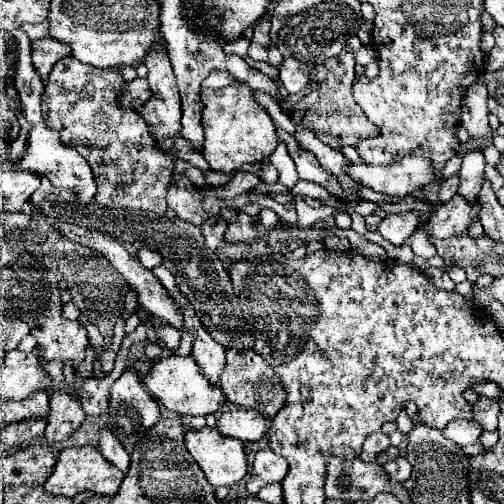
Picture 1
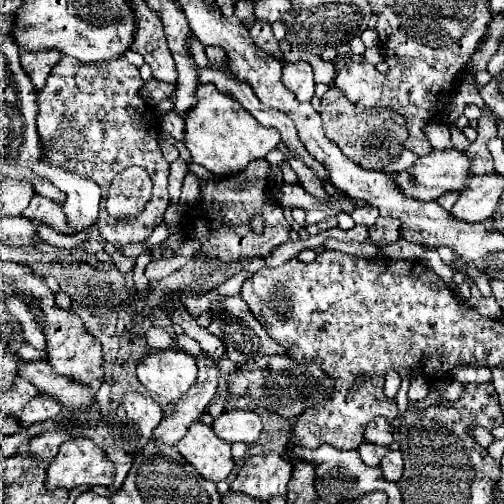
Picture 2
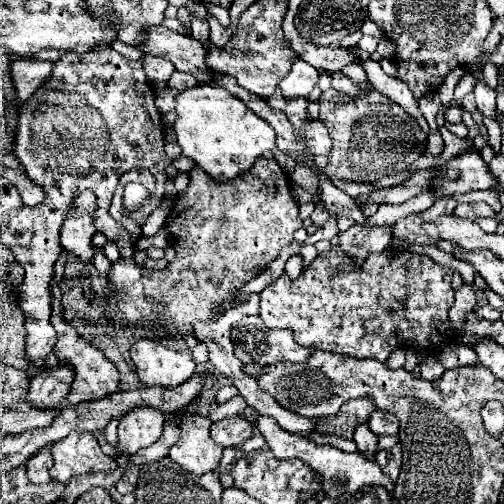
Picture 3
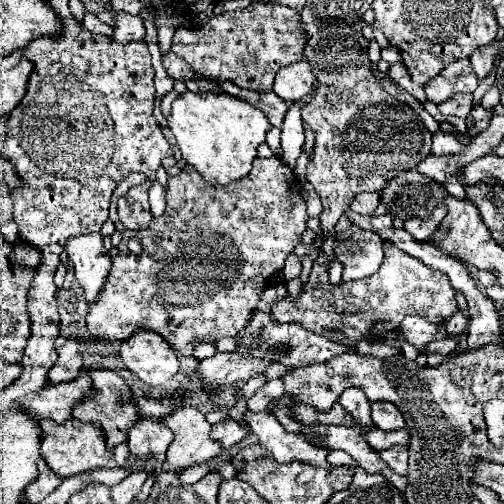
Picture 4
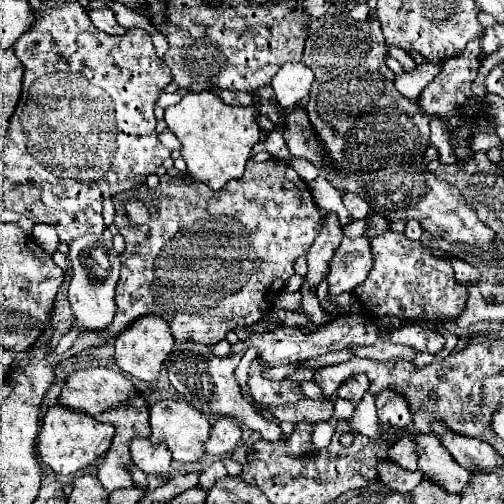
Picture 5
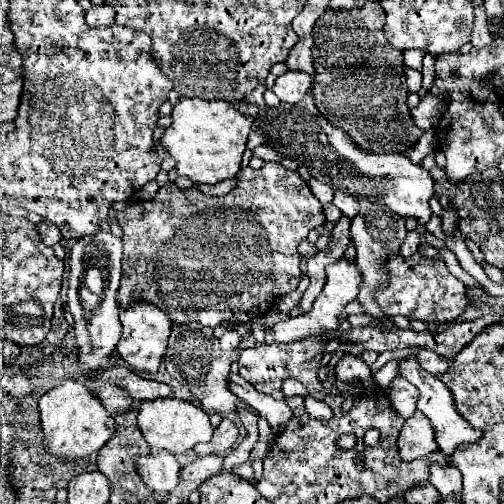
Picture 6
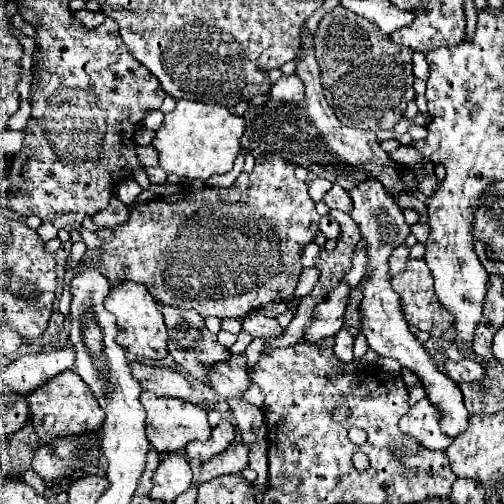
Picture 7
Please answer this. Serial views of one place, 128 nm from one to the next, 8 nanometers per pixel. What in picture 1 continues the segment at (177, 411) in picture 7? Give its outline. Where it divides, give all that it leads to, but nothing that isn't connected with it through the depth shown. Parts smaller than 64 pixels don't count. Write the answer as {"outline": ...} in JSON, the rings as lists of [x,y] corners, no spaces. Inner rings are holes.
{"outline":[[[216,428],[188,430],[184,444],[212,486],[232,486],[246,474],[242,440],[222,436]]]}

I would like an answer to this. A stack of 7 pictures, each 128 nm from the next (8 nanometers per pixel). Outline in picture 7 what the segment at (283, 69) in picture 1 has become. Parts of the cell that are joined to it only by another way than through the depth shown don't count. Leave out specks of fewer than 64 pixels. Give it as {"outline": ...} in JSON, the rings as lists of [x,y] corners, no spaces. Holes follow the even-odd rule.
{"outline":[[[292,74],[292,76],[284,76],[280,78],[272,90],[270,90],[270,96],[274,100],[284,100],[284,102],[296,102],[296,100],[302,100],[304,98],[304,84],[302,80]]]}

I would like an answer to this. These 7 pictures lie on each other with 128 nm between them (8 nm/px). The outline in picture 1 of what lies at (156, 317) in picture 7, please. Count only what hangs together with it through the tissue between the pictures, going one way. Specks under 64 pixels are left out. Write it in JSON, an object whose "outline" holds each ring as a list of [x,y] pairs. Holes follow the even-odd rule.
{"outline":[[[170,354],[168,358],[158,360],[150,372],[144,376],[146,388],[152,392],[156,400],[160,400],[162,406],[168,410],[180,412],[180,414],[192,414],[192,416],[206,416],[210,412],[218,412],[218,408],[224,404],[222,390],[218,386],[210,386],[206,376],[198,370],[192,356],[178,356]]]}

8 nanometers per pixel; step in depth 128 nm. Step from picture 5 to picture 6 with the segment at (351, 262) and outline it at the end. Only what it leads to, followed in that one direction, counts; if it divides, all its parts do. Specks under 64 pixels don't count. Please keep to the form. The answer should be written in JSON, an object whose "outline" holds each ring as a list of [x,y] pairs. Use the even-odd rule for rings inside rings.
{"outline":[[[340,260],[332,266],[326,268],[326,274],[328,274],[328,280],[326,280],[326,286],[322,288],[320,296],[316,298],[314,302],[314,308],[308,312],[308,314],[300,314],[292,320],[280,320],[272,326],[264,326],[266,332],[272,332],[274,340],[284,344],[284,342],[292,342],[292,340],[302,340],[302,338],[308,338],[308,336],[320,336],[320,332],[334,332],[338,328],[338,322],[340,322],[340,316],[344,312],[344,308],[356,300],[356,294],[358,294],[358,288],[360,288],[360,272],[354,264],[348,264],[346,260]]]}

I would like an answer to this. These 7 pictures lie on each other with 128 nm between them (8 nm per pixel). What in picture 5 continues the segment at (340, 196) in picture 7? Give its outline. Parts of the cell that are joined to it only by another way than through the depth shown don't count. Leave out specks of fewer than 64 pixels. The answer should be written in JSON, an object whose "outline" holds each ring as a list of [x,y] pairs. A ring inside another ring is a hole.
{"outline":[[[344,194],[344,196],[342,196],[342,202],[344,202],[344,206],[350,210],[352,218],[364,218],[364,216],[368,216],[368,212],[370,212],[368,202],[366,202],[364,198],[356,196],[356,194]]]}

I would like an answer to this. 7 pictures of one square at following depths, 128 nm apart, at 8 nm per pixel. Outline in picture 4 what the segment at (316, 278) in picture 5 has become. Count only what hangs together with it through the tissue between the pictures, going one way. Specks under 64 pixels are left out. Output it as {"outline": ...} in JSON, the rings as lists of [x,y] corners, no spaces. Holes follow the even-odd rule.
{"outline":[[[330,26],[308,36],[304,48],[304,60],[312,66],[316,76],[316,94],[302,108],[302,122],[310,126],[316,136],[314,156],[310,166],[306,168],[306,178],[322,198],[324,210],[320,214],[320,230],[326,238],[332,238],[336,234],[334,226],[338,218],[348,210],[356,194],[374,190],[374,186],[376,190],[380,190],[396,174],[416,168],[418,162],[430,156],[432,134],[408,104],[400,102],[380,86],[380,76],[370,66],[372,62],[368,58],[368,46],[370,40],[364,38],[364,34],[354,26]]]}

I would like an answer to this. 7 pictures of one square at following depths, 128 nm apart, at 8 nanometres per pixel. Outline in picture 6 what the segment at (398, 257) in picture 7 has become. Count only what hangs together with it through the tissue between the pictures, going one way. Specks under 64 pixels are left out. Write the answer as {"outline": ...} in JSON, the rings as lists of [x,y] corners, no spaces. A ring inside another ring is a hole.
{"outline":[[[416,230],[408,232],[408,236],[404,238],[404,242],[402,242],[402,246],[400,246],[400,254],[402,254],[402,256],[412,256],[412,252],[418,250],[418,244],[420,244],[418,232],[416,232]]]}

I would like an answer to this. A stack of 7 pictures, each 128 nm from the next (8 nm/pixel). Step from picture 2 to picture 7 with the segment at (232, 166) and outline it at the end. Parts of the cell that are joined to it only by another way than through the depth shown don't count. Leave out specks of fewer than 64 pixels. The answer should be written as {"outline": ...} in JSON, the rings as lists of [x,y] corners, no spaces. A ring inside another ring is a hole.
{"outline":[[[178,100],[176,110],[164,114],[162,126],[156,130],[152,148],[158,152],[160,168],[166,174],[176,174],[182,180],[208,180],[214,174],[232,170],[240,152],[240,136],[244,120],[222,106],[208,106],[202,102]]]}

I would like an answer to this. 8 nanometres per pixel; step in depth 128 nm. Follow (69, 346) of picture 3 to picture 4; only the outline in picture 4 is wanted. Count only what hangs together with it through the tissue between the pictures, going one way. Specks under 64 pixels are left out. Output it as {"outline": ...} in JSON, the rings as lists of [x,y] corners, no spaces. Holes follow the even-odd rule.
{"outline":[[[90,370],[88,376],[94,382],[94,388],[98,390],[96,398],[88,398],[84,400],[80,406],[74,408],[74,418],[78,418],[80,422],[92,420],[96,424],[100,424],[104,428],[106,434],[106,442],[108,448],[116,448],[122,442],[128,442],[128,428],[132,428],[132,424],[136,424],[136,420],[140,420],[140,412],[136,412],[136,404],[132,404],[132,398],[124,398],[124,392],[128,390],[128,384],[110,370]]]}

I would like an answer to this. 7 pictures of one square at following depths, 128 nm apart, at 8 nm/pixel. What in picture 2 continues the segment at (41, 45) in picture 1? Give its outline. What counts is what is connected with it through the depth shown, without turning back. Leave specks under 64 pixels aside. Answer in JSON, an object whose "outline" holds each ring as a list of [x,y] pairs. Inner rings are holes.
{"outline":[[[56,50],[38,52],[38,54],[22,52],[22,54],[20,54],[20,64],[22,64],[24,72],[28,72],[28,78],[32,80],[32,86],[34,86],[36,90],[40,90],[40,88],[44,88],[50,70],[58,64],[60,58],[62,58],[62,54],[56,52]]]}

